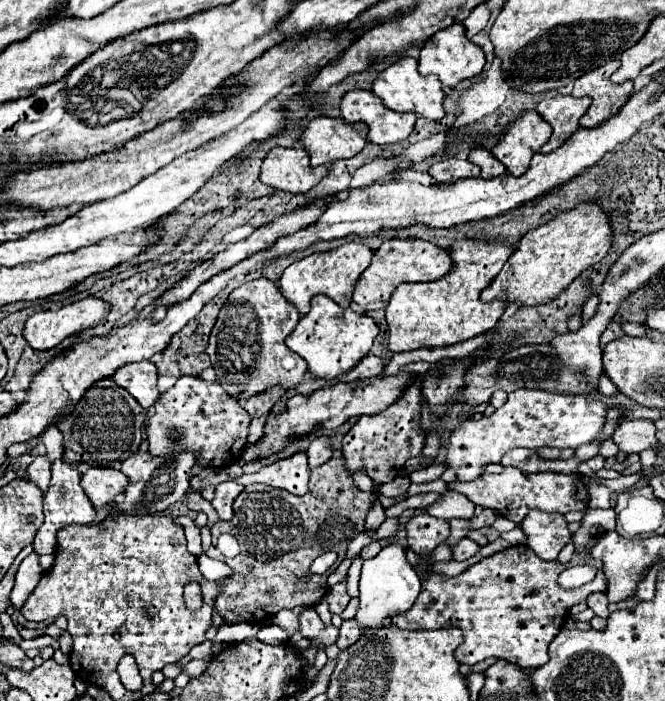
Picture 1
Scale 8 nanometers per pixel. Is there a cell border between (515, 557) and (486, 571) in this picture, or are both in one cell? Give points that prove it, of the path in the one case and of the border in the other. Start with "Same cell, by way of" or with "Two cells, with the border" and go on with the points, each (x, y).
Same cell, by way of (484, 567)

